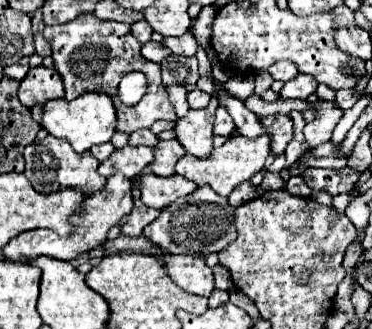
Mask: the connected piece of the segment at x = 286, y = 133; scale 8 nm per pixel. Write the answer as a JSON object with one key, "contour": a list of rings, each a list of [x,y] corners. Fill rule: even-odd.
{"contour":[[[275,114],[275,116],[259,118],[259,122],[267,130],[267,134],[271,136],[271,154],[273,156],[281,156],[285,152],[285,146],[289,144],[289,140],[293,136],[291,118],[283,116],[283,114]]]}

